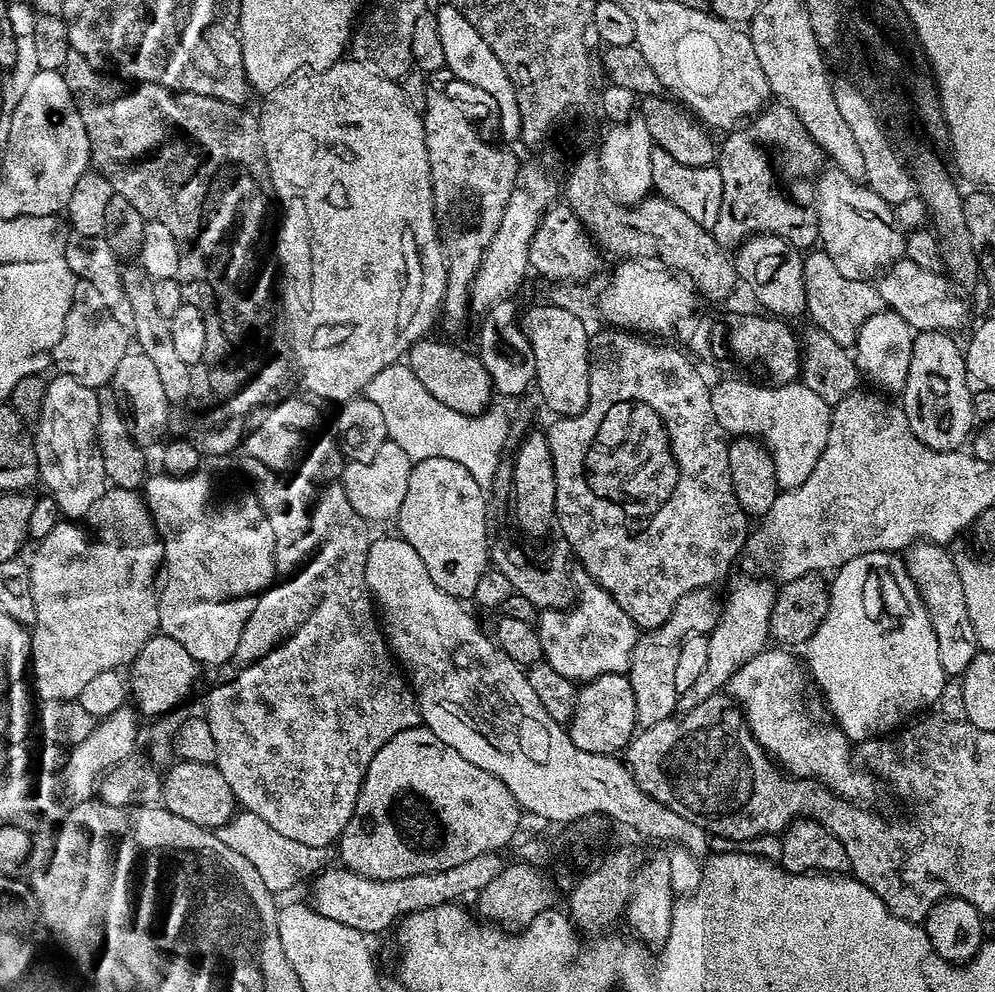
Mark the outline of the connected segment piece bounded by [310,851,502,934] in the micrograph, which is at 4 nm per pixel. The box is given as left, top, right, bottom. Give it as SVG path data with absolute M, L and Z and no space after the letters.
M495 851L483 852L478 854L478 858L470 858L470 862L462 862L462 866L450 866L450 870L430 874L414 874L401 880L375 880L343 866L325 867L313 879L317 880L312 884L310 904L318 914L334 918L334 922L342 922L342 926L347 928L365 934L382 932L392 923L393 927L409 912L421 912L422 909L436 908L439 904L459 901L459 896L467 892L479 893L501 870L502 860L496 856L499 855Z

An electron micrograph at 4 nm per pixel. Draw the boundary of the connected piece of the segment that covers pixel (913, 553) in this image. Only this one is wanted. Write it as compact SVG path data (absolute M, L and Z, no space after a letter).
M917 542L903 553L902 559L910 578L920 591L920 597L928 611L930 626L934 626L934 638L938 638L938 659L942 662L945 677L960 678L976 655L978 645L974 625L970 622L970 610L966 610L962 578L958 578L956 556L948 551L942 544Z

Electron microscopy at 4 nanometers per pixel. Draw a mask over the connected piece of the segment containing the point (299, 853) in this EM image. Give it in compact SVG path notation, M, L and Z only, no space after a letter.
M237 811L228 823L220 827L218 834L222 842L230 846L230 850L238 850L242 858L246 858L256 867L258 874L262 874L266 886L273 894L286 891L291 884L299 882L300 876L306 876L310 872L311 874L319 873L325 863L323 862L326 855L325 849L306 846L302 842L296 842L283 834L278 834L278 830L262 822L262 818L258 818L258 814L253 812Z

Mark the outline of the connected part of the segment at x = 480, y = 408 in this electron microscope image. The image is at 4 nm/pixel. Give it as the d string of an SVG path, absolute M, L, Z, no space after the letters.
M424 337L418 343L412 344L408 351L406 362L422 386L442 402L450 410L456 410L467 416L479 416L489 409L494 389L489 371L483 366L479 355L462 350L460 347L432 340L431 337Z

